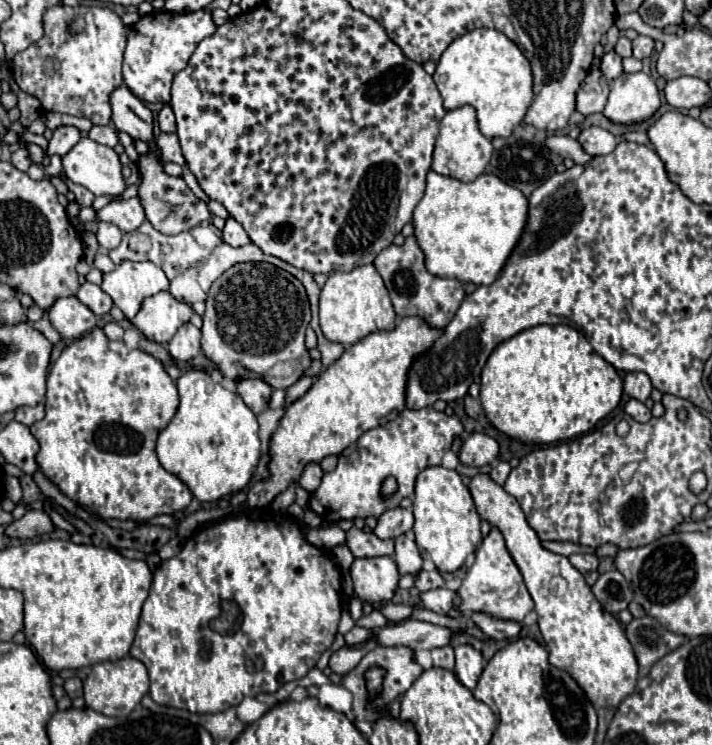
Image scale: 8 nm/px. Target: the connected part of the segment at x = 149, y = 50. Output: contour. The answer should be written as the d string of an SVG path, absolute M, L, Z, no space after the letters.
M208 10L190 14L174 12L152 12L142 16L134 26L128 28L128 46L124 52L124 82L142 102L170 102L172 78L188 66L188 58L194 48L214 34L216 24Z

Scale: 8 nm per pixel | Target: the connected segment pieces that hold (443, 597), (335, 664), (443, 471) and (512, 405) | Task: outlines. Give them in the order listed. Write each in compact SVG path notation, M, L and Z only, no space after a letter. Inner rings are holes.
M448 588L420 592L420 604L436 614L448 614L448 610L452 608L452 600L454 600L454 592L450 592Z
M340 648L338 652L332 654L330 658L330 668L336 674L348 674L350 670L354 670L354 666L358 666L358 662L362 660L362 656L366 654L366 648L354 650L354 648Z
M430 466L418 474L412 530L416 534L416 544L422 558L432 560L440 572L458 570L464 564L466 556L480 546L480 516L476 512L468 486L456 470Z
M566 324L534 326L496 346L482 370L480 386L480 402L488 420L506 436L534 444L552 444L590 432L622 398L622 378L614 366L598 356L578 330Z

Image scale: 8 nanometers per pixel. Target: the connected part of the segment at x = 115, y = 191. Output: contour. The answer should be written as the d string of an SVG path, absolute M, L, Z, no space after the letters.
M88 136L80 138L80 142L66 156L62 156L62 166L66 176L74 184L88 188L94 196L122 196L126 190L126 180L122 178L122 162L116 150L110 146L98 144Z

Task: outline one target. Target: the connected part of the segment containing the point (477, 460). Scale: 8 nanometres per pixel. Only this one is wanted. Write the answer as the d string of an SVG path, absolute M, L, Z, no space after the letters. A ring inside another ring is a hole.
M474 432L462 440L458 458L464 466L484 466L492 464L498 456L498 444L486 434Z

